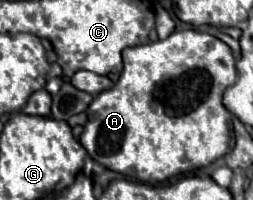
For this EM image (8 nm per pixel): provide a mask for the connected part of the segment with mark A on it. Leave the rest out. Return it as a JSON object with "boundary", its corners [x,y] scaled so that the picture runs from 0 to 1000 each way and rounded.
{"boundary":[[[727,145],[672,185],[482,255],[490,345],[466,415],[403,455],[356,515],[348,605],[316,675],[348,775],[435,855],[530,885],[561,915],[640,915],[672,885],[814,835],[893,775],[917,725],[917,575],[877,535],[877,455],[933,395],[933,305],[893,215],[822,165]]]}

